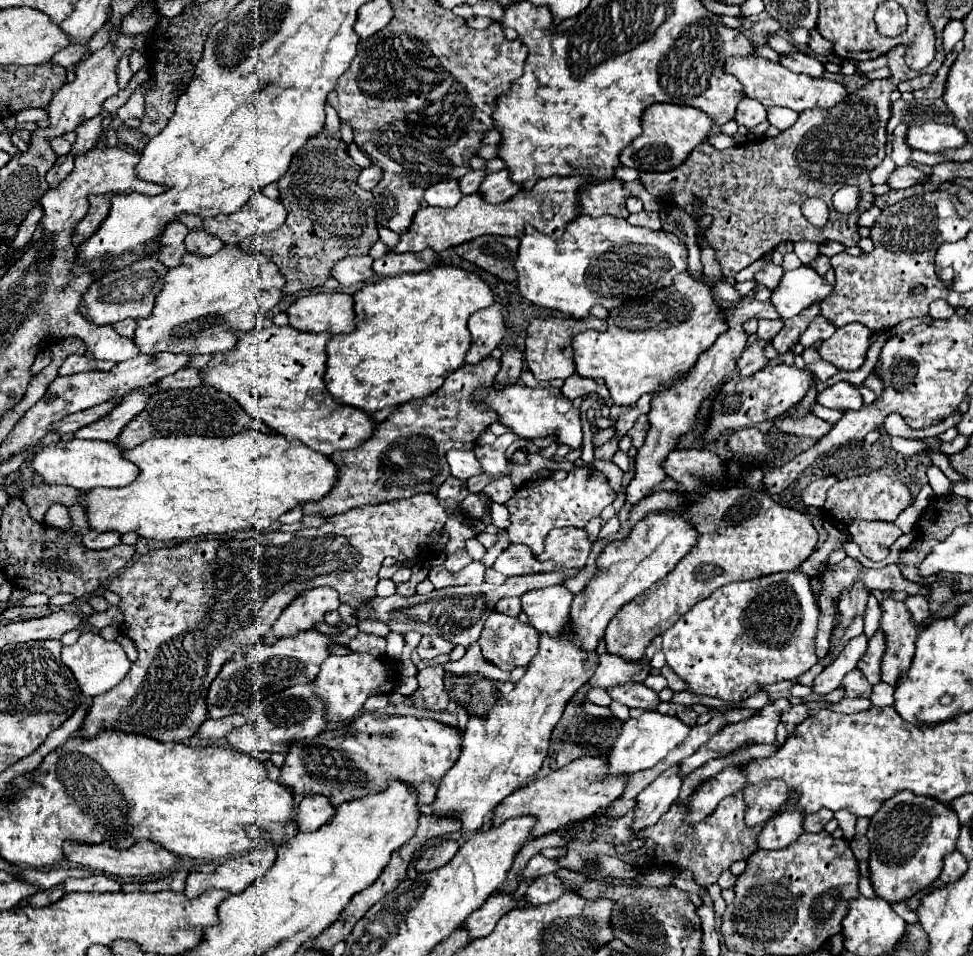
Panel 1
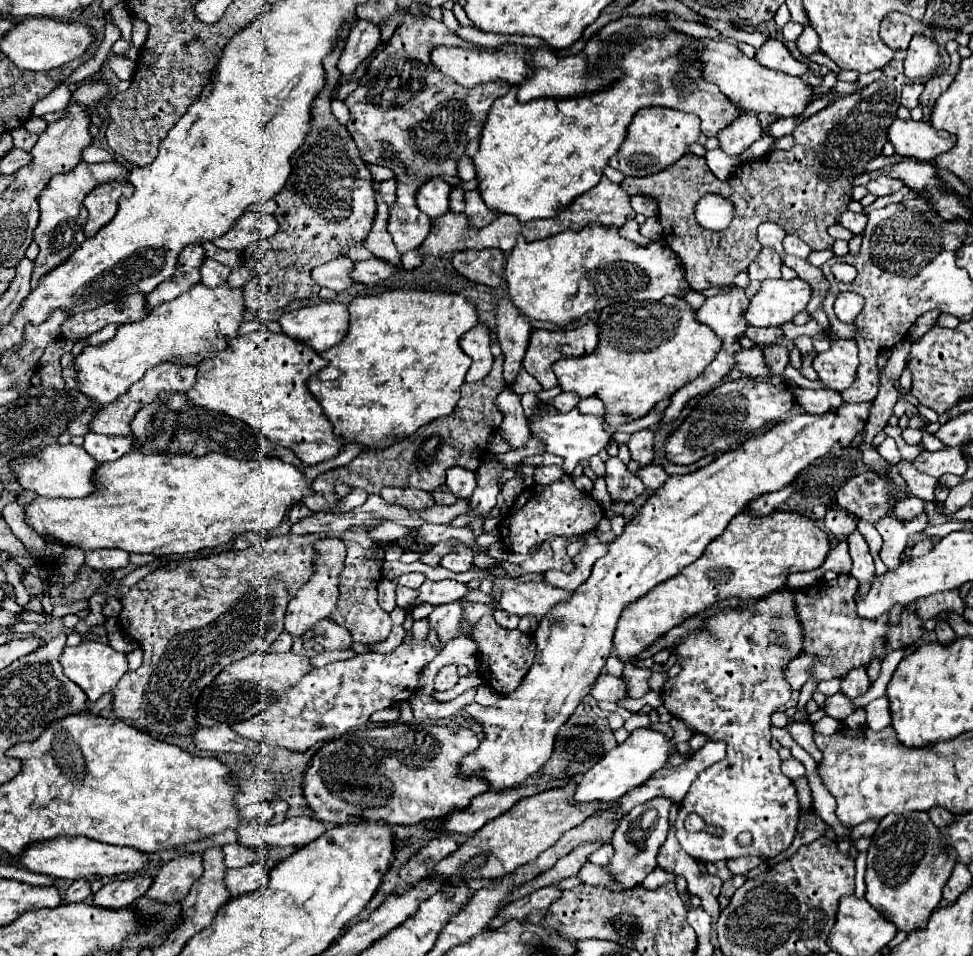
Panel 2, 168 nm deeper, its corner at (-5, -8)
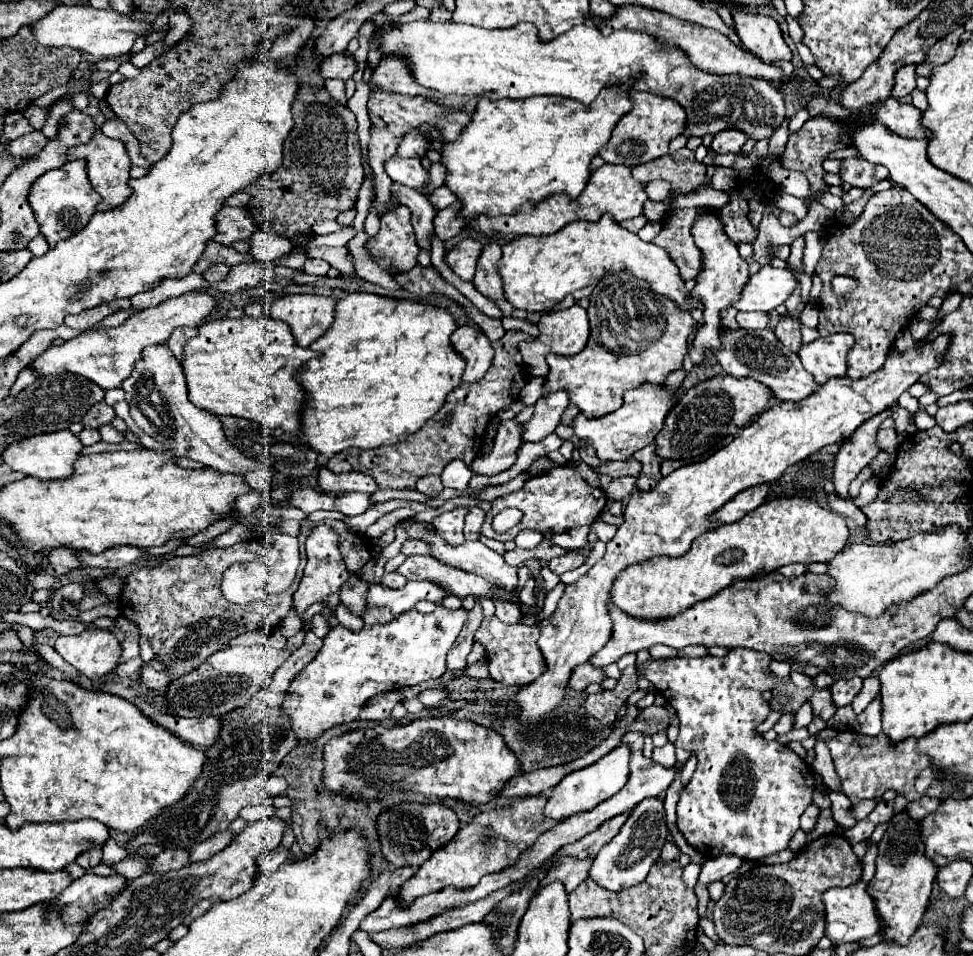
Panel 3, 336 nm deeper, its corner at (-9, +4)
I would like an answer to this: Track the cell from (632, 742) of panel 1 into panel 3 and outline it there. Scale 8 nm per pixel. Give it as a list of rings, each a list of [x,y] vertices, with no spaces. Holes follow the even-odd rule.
[[[619,746],[615,750],[611,750],[607,756],[603,756],[601,760],[597,760],[595,764],[575,770],[573,774],[567,774],[551,792],[551,796],[547,798],[545,804],[545,816],[561,822],[567,820],[579,812],[587,812],[593,810],[599,802],[611,798],[613,794],[617,794],[625,782],[629,778],[629,748],[627,746]]]

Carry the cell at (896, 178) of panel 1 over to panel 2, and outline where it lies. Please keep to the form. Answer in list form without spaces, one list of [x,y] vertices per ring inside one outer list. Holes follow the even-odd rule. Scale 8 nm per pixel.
[[[881,176],[881,178],[875,178],[867,184],[869,192],[875,194],[875,196],[887,196],[887,194],[893,194],[897,190],[901,190],[901,182],[897,182],[897,178],[889,178],[889,176]]]

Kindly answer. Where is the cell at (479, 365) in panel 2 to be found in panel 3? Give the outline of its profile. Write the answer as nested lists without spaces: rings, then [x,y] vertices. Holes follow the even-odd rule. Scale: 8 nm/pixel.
[[[461,326],[451,334],[451,342],[457,354],[461,354],[461,358],[465,358],[467,364],[461,380],[463,382],[481,380],[493,360],[493,348],[489,338],[481,334],[481,330],[477,330],[475,326]]]

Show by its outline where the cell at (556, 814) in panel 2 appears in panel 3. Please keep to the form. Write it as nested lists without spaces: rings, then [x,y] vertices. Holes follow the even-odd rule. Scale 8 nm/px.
[[[529,796],[521,798],[515,804],[509,806],[497,806],[493,810],[485,810],[475,814],[465,826],[459,828],[455,838],[441,846],[441,850],[433,852],[433,858],[429,858],[415,876],[411,876],[399,890],[393,894],[399,902],[399,906],[411,906],[411,902],[419,896],[441,892],[447,886],[467,890],[467,886],[479,884],[479,878],[485,874],[501,872],[513,864],[517,864],[519,854],[523,854],[533,842],[543,834],[545,830],[553,828],[557,822],[551,818],[543,818],[547,798],[545,796]]]

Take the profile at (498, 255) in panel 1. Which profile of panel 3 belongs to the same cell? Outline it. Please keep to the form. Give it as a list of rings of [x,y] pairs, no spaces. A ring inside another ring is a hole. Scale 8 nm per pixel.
[[[467,238],[461,240],[447,256],[445,256],[445,264],[465,282],[471,282],[475,276],[475,264],[477,258],[481,256],[483,244],[479,240]]]

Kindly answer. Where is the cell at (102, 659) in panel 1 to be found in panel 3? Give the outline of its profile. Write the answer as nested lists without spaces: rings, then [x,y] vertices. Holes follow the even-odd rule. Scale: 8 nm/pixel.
[[[87,628],[77,636],[59,636],[53,646],[59,656],[73,664],[85,678],[99,682],[109,674],[121,656],[121,644],[109,630]]]

